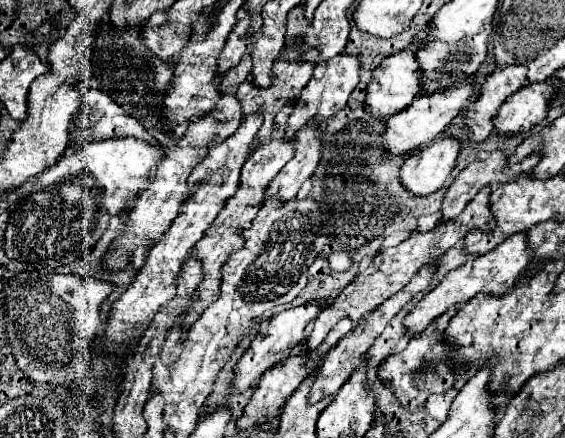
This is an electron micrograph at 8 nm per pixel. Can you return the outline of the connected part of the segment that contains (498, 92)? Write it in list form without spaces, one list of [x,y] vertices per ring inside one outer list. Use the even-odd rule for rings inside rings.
[[[505,66],[497,68],[487,76],[481,86],[479,98],[467,112],[465,126],[471,130],[473,140],[485,140],[493,132],[493,120],[497,116],[499,106],[511,96],[515,90],[527,84],[527,68],[525,66]]]

